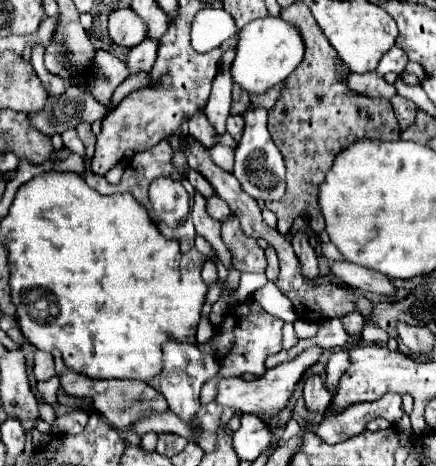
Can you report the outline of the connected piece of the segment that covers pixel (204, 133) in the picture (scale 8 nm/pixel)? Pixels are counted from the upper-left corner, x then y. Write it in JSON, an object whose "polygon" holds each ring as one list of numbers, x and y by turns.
{"polygon":[[198,112,196,116,192,116,188,120,188,130,190,130,190,136,194,136,200,144,206,144,206,148,210,148,214,144,224,144,224,146,236,144,228,132,224,132,224,134,214,132,214,128,212,128,212,124,208,124,204,112]]}

